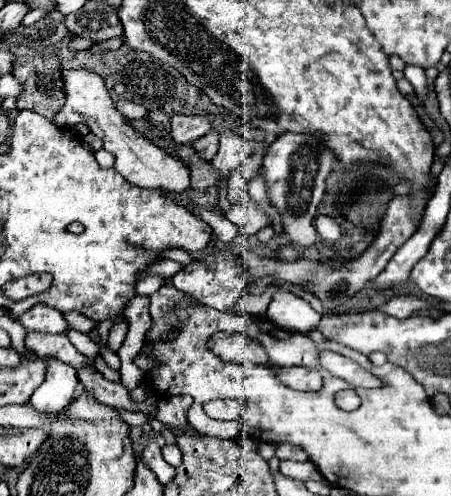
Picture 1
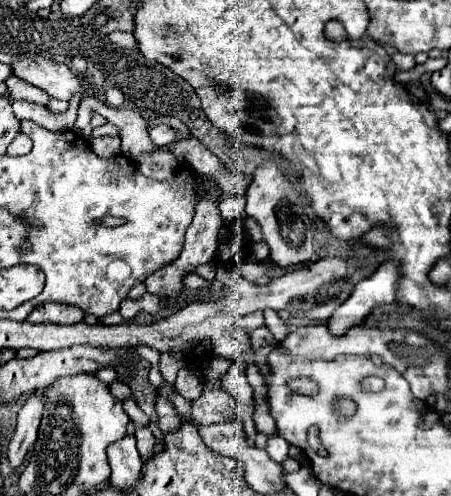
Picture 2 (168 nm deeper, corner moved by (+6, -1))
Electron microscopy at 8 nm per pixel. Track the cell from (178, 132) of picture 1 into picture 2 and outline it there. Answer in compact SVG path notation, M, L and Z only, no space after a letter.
M160 124L160 126L156 126L156 128L150 130L150 140L156 146L160 146L160 148L166 146L166 144L170 144L170 142L174 142L176 136L178 136L178 130L174 130L174 128L166 126L166 124Z

